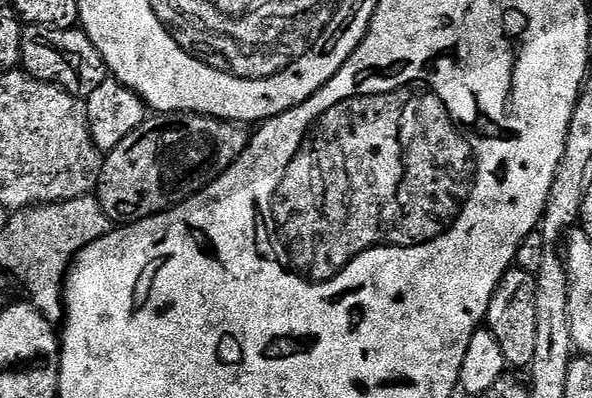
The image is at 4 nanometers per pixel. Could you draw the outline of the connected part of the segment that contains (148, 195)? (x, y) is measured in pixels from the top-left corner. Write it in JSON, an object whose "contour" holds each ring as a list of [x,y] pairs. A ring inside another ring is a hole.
{"contour":[[[185,111],[152,114],[144,119],[140,127],[133,129],[133,133],[129,133],[121,145],[106,152],[103,167],[99,170],[97,188],[101,209],[107,214],[108,220],[119,225],[135,223],[139,219],[167,211],[193,197],[218,175],[228,171],[235,160],[241,157],[248,142],[248,128],[231,123],[228,119],[214,119],[208,115],[193,115]]]}

